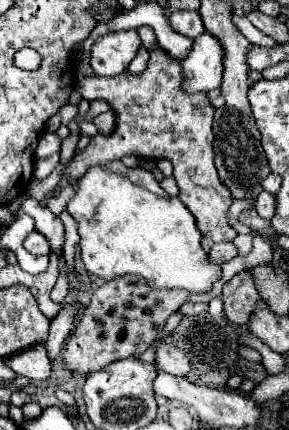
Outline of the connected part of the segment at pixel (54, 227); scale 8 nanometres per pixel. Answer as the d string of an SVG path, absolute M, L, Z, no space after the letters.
M24 194L24 200L22 200L20 210L22 210L24 214L28 214L28 216L34 218L36 230L38 230L42 236L46 236L48 242L50 242L50 252L62 254L62 246L64 246L66 236L64 236L64 226L62 226L62 222L60 222L60 218L54 216L48 208L42 208L42 206L40 206L32 196L28 196L28 194Z

